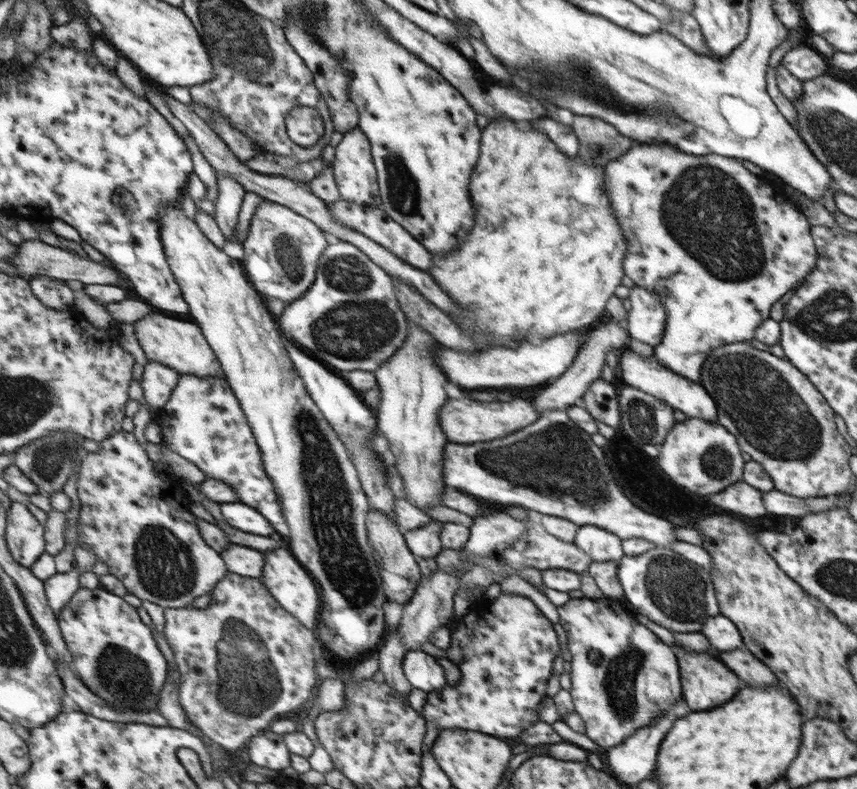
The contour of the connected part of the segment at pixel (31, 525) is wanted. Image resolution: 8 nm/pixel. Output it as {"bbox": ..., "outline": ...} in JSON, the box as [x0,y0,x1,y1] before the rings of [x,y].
{"bbox":[7,502,47,568],"outline":[[[16,502],[11,509],[7,539],[14,559],[32,568],[47,552],[47,528],[38,522],[26,504]]]}

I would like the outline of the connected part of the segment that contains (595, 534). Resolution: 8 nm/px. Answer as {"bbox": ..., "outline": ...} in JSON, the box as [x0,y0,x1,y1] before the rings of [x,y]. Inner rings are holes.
{"bbox":[574,525,625,562],"outline":[[[588,525],[579,528],[574,543],[594,562],[608,562],[620,561],[625,556],[621,541],[612,532]]]}

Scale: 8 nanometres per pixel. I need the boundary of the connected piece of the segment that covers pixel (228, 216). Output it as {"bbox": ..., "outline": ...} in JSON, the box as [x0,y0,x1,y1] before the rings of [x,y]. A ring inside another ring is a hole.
{"bbox":[215,171,246,241],"outline":[[[218,171],[220,177],[220,196],[216,201],[215,217],[217,224],[224,230],[226,238],[232,241],[240,226],[240,212],[246,198],[246,188],[234,176]]]}

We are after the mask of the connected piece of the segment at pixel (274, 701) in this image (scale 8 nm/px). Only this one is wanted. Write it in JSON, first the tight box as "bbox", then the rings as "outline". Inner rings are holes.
{"bbox":[164,571,318,750],"outline":[[[230,571],[229,575],[218,583],[215,588],[212,600],[205,609],[184,607],[184,608],[169,608],[167,609],[167,631],[164,633],[171,645],[176,662],[181,672],[181,692],[182,704],[186,708],[190,718],[197,725],[203,733],[212,739],[217,745],[229,750],[238,750],[242,746],[246,746],[248,742],[260,734],[270,730],[273,722],[282,716],[288,714],[296,708],[302,708],[302,704],[308,704],[314,698],[314,690],[318,686],[318,672],[316,672],[316,654],[314,654],[314,630],[307,628],[297,616],[288,612],[282,606],[282,603],[273,595],[271,590],[264,584],[264,581],[258,578],[244,576]]]}

